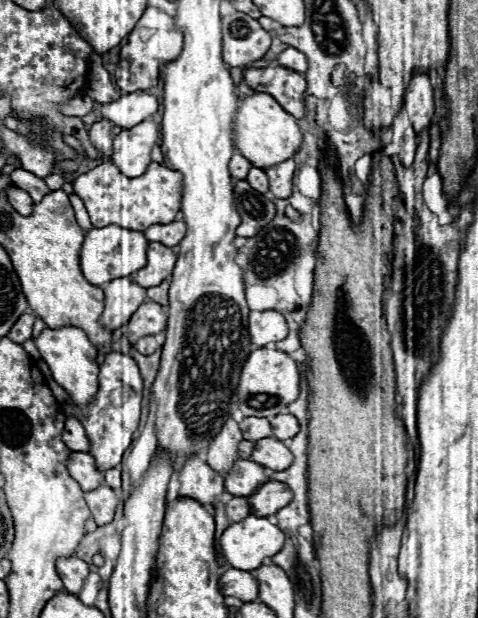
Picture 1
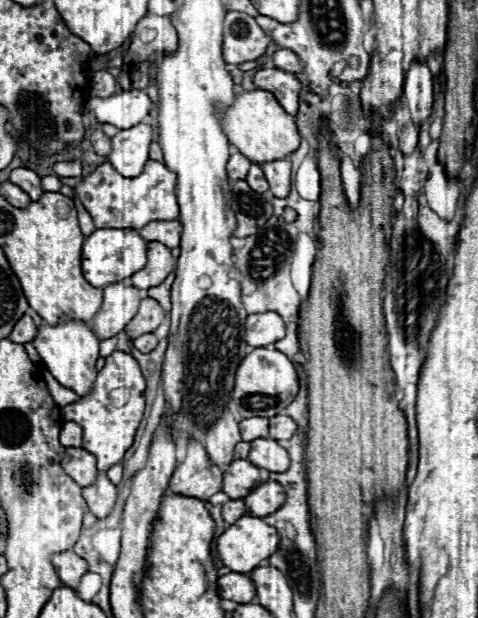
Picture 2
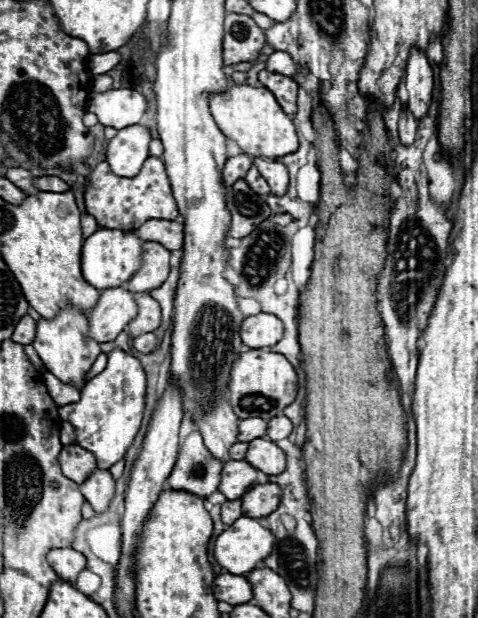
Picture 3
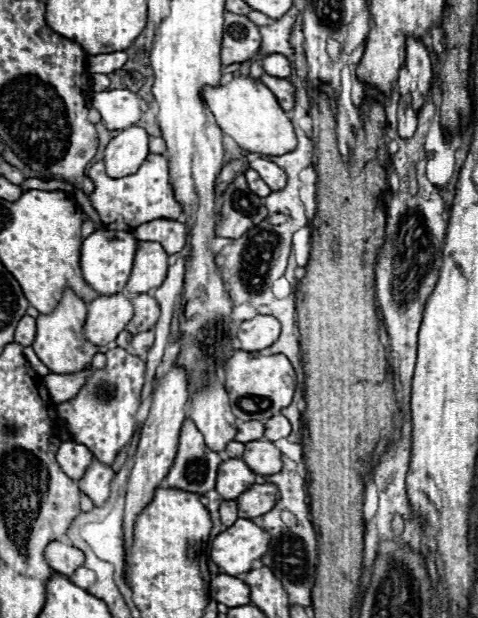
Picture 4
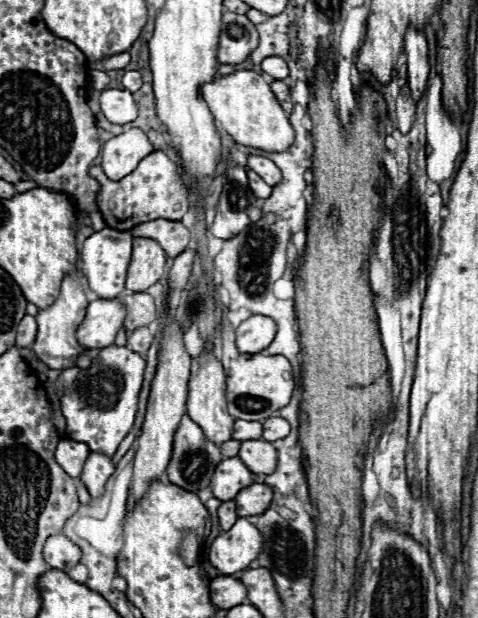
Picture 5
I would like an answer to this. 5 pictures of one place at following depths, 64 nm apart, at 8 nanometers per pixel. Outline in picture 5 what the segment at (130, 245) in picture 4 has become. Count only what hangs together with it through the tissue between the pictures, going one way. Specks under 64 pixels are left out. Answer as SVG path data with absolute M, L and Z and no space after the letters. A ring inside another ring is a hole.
M104 228L100 232L94 232L90 238L84 240L82 250L80 250L80 260L82 260L82 272L88 278L90 290L102 298L102 300L112 300L124 292L124 280L130 264L130 254L132 254L132 236L130 232L114 230L114 228Z

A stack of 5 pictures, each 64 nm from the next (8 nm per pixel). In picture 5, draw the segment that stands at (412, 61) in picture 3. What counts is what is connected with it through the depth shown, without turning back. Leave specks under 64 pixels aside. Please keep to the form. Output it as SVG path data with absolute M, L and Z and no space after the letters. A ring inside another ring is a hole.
M412 26L406 30L404 52L408 56L408 86L410 86L412 98L418 102L426 90L426 80L430 74L428 44L422 30L416 30Z

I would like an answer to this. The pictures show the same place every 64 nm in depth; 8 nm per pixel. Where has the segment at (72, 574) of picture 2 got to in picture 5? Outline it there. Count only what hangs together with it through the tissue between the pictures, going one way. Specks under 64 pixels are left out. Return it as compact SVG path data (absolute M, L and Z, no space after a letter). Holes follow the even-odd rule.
M52 534L44 544L44 560L56 570L68 570L66 566L78 564L80 554L80 548L64 534Z

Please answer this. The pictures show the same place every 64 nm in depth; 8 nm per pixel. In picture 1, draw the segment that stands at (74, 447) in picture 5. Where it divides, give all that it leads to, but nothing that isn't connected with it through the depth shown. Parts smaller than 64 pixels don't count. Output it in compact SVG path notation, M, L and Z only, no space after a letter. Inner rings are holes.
M70 452L66 468L68 474L82 486L82 490L98 488L104 480L104 474L96 470L94 458L88 452Z

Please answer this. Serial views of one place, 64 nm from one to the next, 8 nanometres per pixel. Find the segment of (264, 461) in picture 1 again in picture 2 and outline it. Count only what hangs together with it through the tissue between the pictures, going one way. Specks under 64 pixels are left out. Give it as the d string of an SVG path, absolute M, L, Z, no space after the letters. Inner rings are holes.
M256 438L250 442L248 460L268 472L286 472L290 466L288 452L270 438Z

